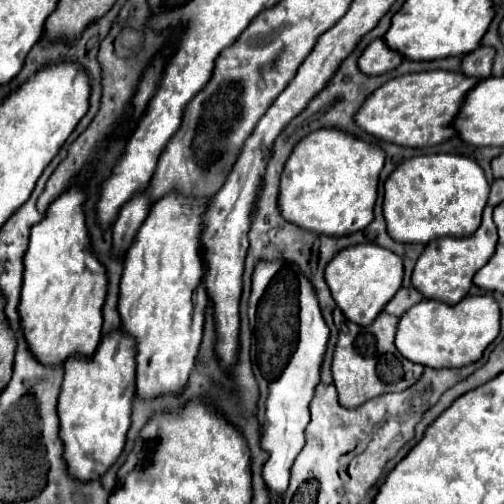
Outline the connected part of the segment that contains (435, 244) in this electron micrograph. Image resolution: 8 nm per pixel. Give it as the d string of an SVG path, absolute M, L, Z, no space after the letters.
M487 206L483 212L483 222L481 222L479 230L467 238L439 238L425 246L423 254L419 256L419 260L415 264L413 278L411 278L413 286L425 298L435 298L445 304L457 304L457 302L461 302L461 298L467 296L467 292L473 284L471 282L473 274L479 268L483 268L489 262L489 258L495 254L497 228L495 228L491 214L493 214L493 208Z

